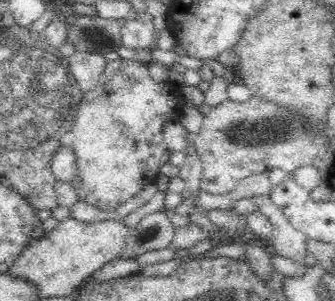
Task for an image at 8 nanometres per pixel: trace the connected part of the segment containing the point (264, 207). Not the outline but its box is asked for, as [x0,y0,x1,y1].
[253,196,308,265]

